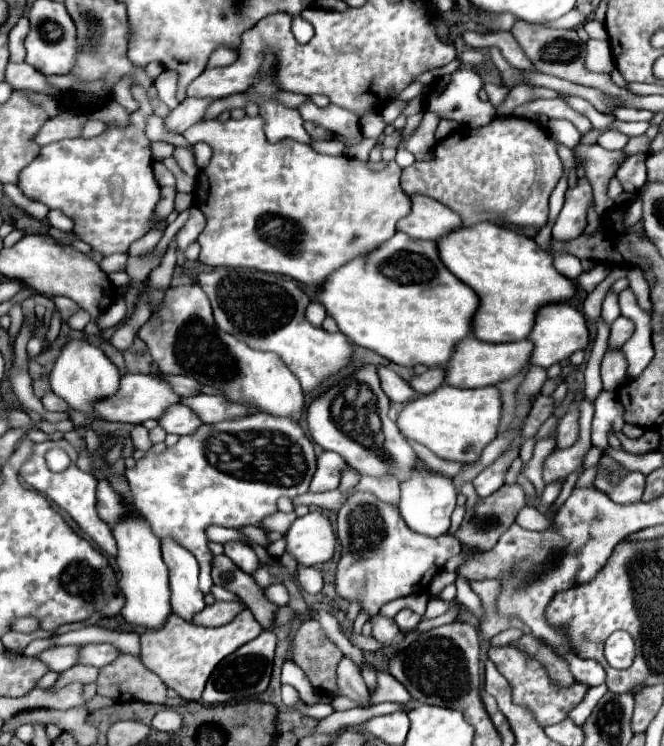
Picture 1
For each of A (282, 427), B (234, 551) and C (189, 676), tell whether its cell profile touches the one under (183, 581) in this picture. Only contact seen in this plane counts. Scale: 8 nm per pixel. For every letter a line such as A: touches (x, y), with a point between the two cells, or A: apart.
A: touches (191, 554)
B: apart
C: touches (181, 617)

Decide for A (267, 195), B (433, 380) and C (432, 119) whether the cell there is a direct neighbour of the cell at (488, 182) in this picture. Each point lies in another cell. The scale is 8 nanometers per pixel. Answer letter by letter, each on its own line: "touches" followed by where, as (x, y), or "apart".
A: touches (400, 184)
B: apart
C: touches (431, 154)

